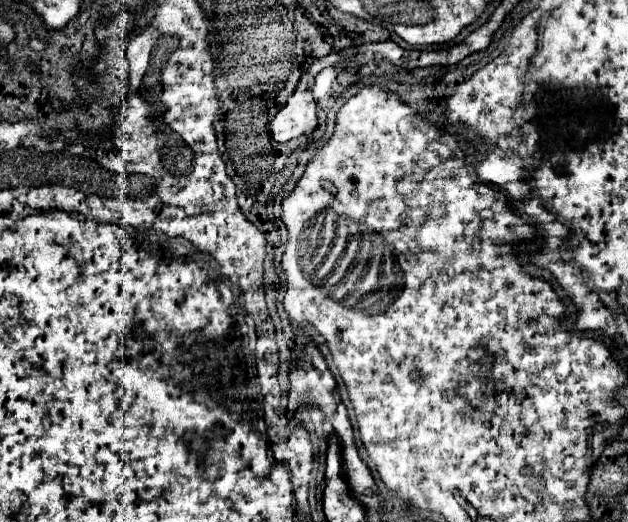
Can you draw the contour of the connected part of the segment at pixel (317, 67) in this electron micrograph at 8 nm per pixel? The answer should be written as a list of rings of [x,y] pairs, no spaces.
[[[318,60],[302,74],[294,94],[288,98],[286,106],[270,122],[270,132],[276,142],[288,142],[292,138],[310,136],[318,128],[312,84],[316,74],[324,68],[326,62],[328,60]]]

